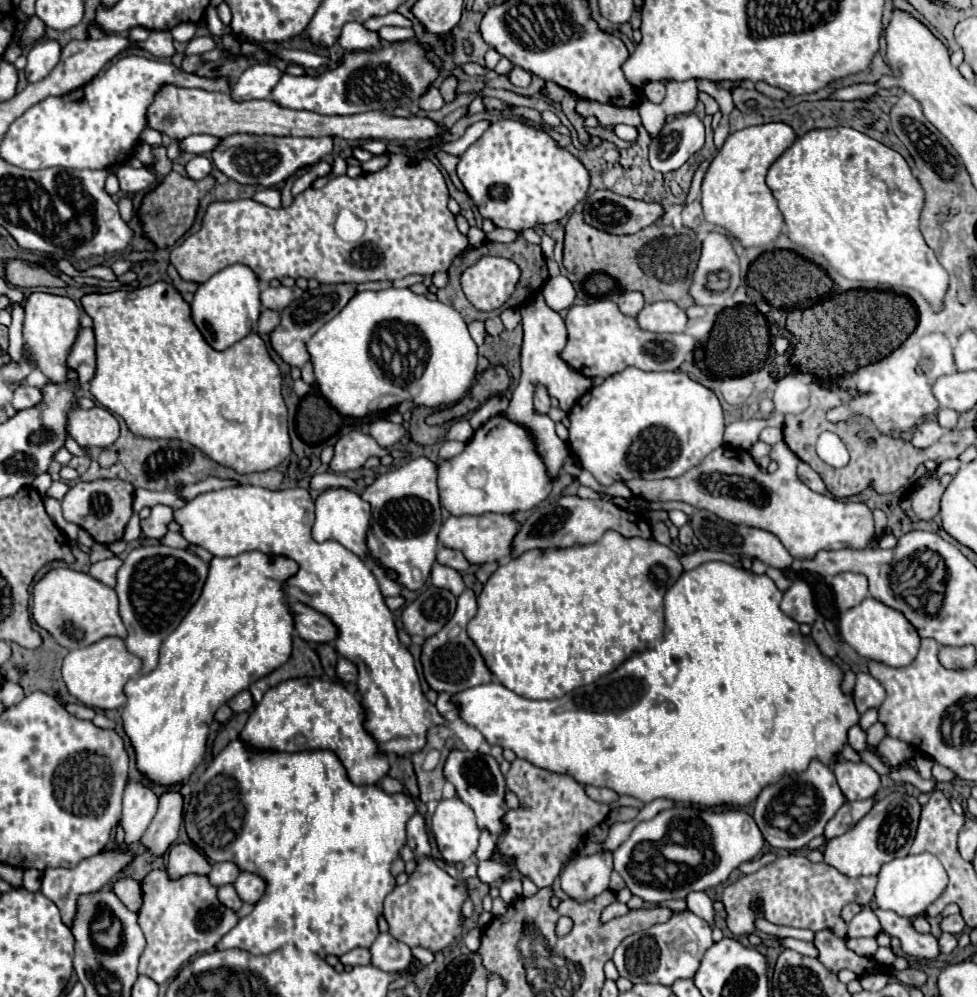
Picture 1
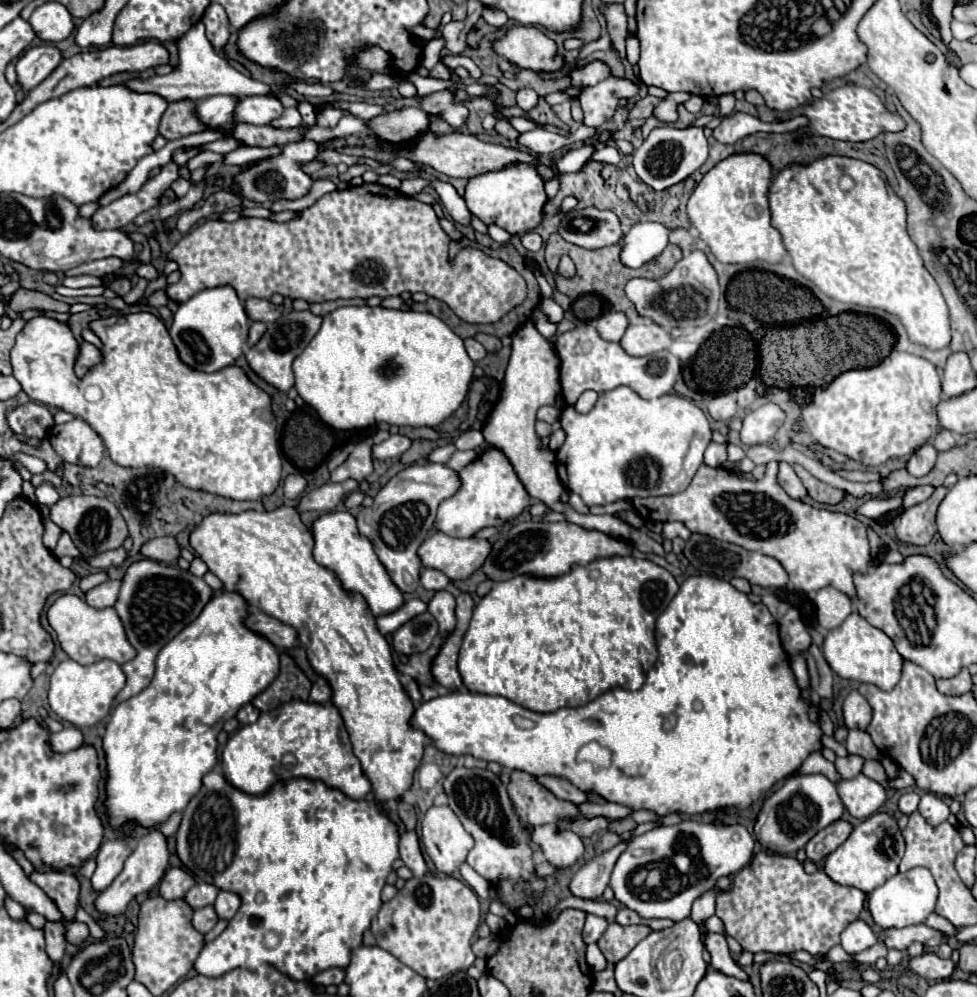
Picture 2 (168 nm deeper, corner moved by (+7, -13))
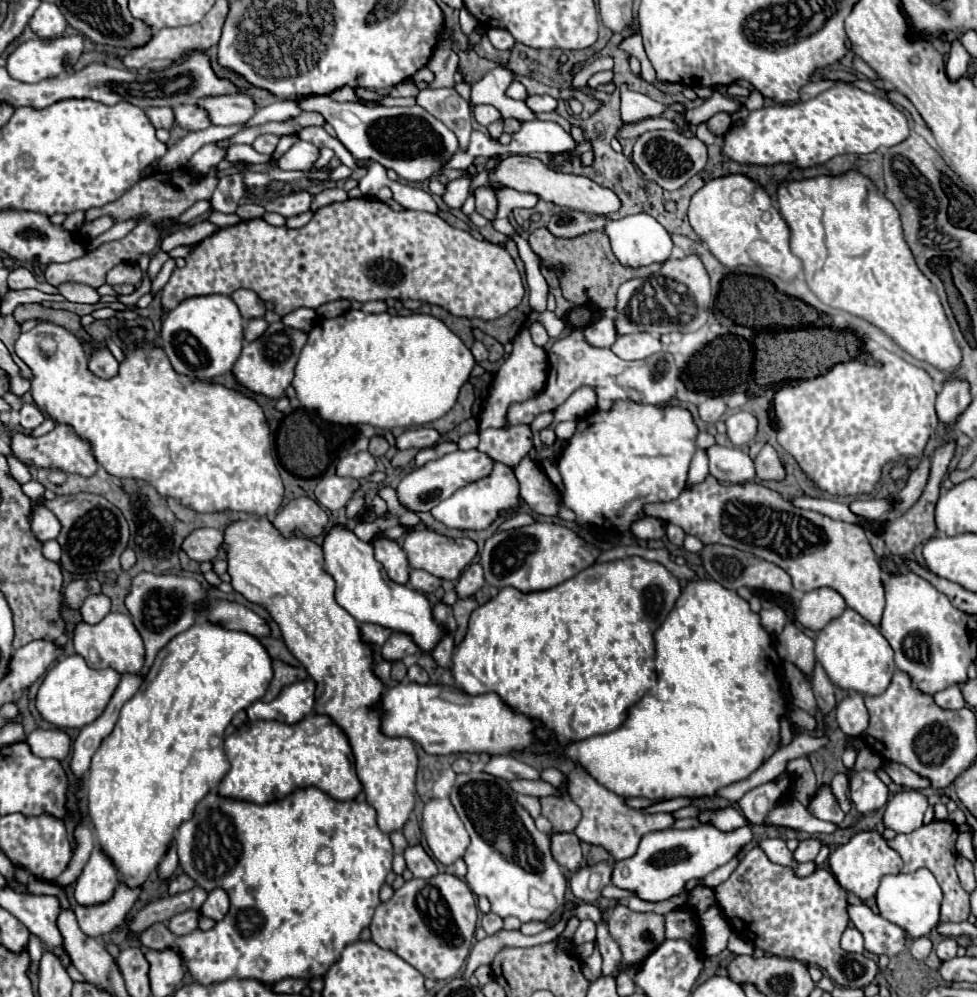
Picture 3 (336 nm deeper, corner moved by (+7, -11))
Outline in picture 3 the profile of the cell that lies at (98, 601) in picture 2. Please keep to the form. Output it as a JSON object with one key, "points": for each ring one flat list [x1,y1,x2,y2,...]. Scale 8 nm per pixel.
{"points":[[89,595,81,607,81,615,83,615,83,621,89,623,89,625,95,625,99,623,111,609,111,601,109,597,105,595]]}

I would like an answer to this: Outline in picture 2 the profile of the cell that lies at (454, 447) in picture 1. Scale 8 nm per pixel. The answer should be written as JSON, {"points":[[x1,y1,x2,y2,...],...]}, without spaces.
{"points":[[455,451,455,453,453,453,453,457,451,457,445,465,447,465,449,469,453,469,453,471,459,471,461,467,469,465,475,457,477,457,477,453,475,453,475,451]]}

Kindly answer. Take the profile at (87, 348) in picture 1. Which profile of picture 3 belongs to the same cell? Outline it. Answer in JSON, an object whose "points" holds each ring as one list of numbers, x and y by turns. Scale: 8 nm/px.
{"points":[[99,347,89,359,89,369,101,379,111,379,119,371,119,361,111,355,107,347]]}

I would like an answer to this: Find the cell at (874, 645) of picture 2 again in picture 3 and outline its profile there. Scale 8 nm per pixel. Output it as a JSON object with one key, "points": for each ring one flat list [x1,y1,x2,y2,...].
{"points":[[845,609,843,615,829,621,829,625,817,633,815,657,837,687,857,691,861,695,881,695,889,687,895,671,891,645,875,625,865,621,853,609]]}

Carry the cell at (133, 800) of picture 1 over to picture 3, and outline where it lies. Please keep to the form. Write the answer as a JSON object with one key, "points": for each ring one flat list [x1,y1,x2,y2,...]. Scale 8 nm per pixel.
{"points":[[93,849,91,859,87,861,83,873,75,885,75,901,79,905,101,905,107,903,117,887,117,873,113,873,113,865,109,865,109,857,101,853,101,849]]}

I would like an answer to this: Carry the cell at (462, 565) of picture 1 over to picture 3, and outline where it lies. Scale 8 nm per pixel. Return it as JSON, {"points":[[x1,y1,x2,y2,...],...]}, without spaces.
{"points":[[411,569,409,571,409,583,413,589,417,591,423,591,423,593,433,593,439,585,441,585,441,579,433,577,431,573,427,571,419,571,419,569]]}

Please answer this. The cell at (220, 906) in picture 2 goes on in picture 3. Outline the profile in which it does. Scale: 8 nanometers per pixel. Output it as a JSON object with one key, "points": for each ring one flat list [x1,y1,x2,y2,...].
{"points":[[213,889,207,897,207,901,201,905,201,913,205,917,211,917,213,921,219,921,229,911,229,897,223,889]]}

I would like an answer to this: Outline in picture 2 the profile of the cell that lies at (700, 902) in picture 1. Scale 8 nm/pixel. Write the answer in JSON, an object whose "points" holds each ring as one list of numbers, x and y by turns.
{"points":[[703,929,701,933,705,935,705,949,711,953,711,967,725,975,733,975,737,979,747,979,747,973,731,959,725,937,719,933,711,933,707,929]]}

